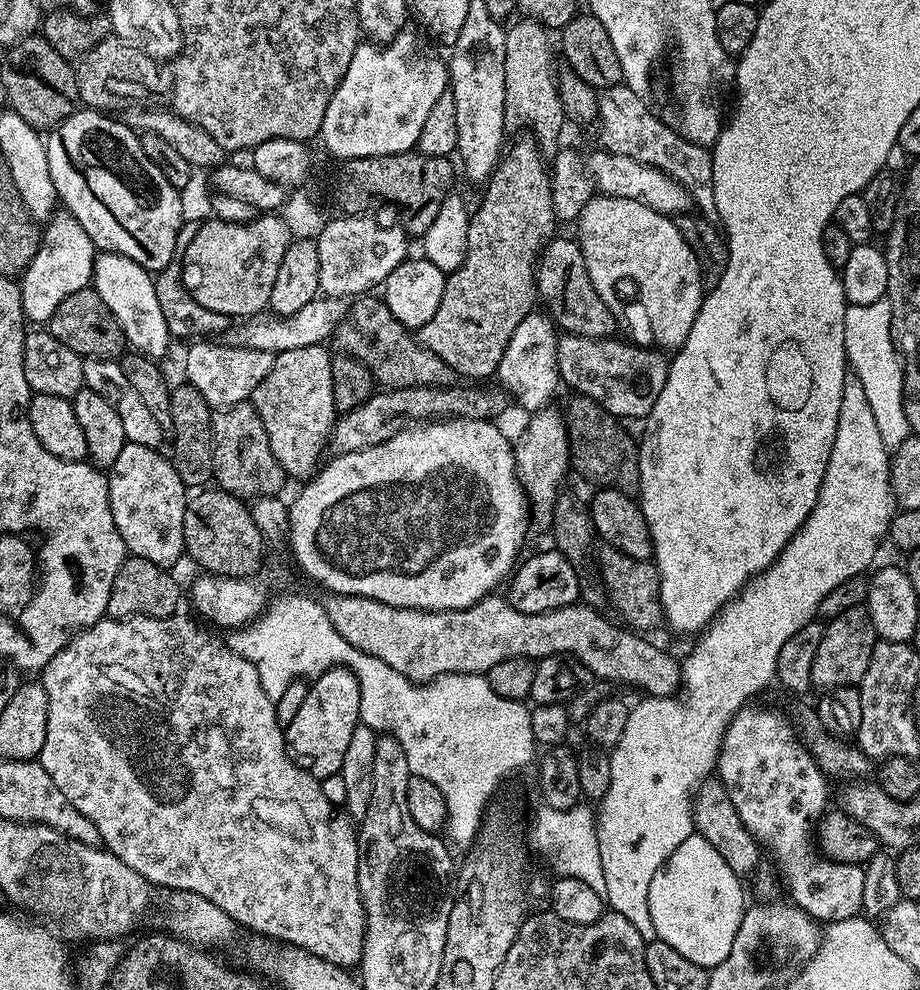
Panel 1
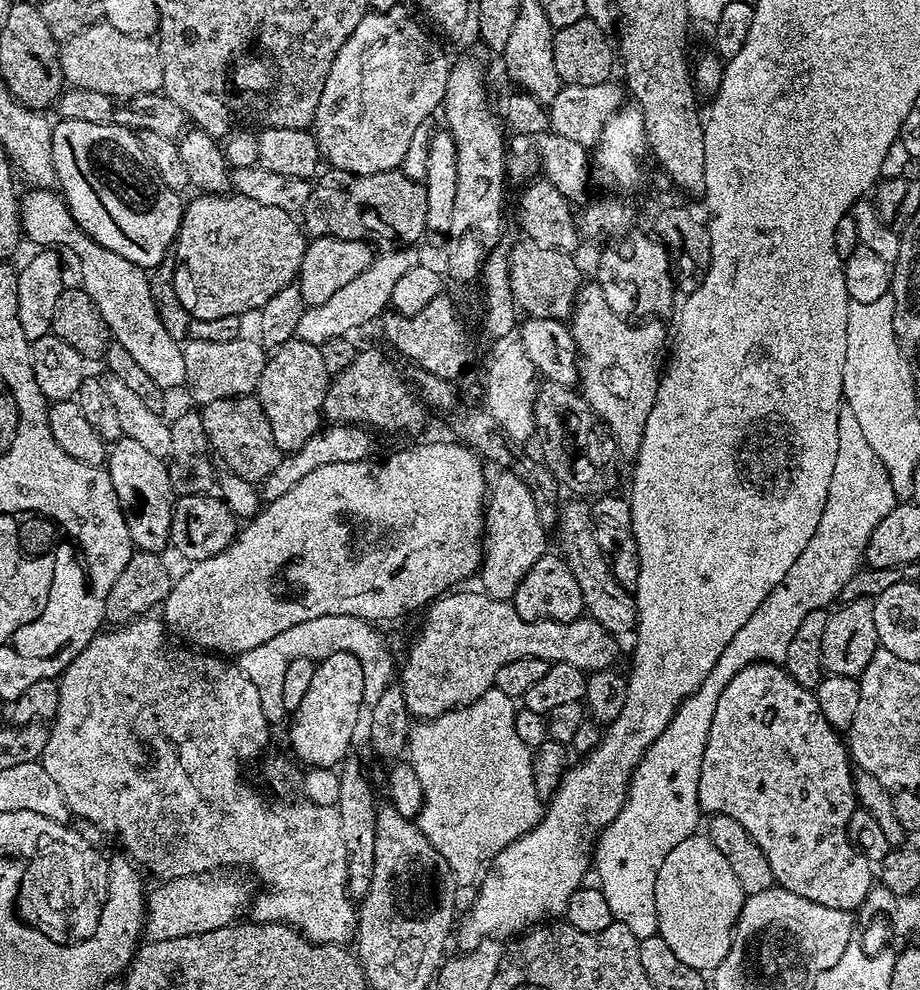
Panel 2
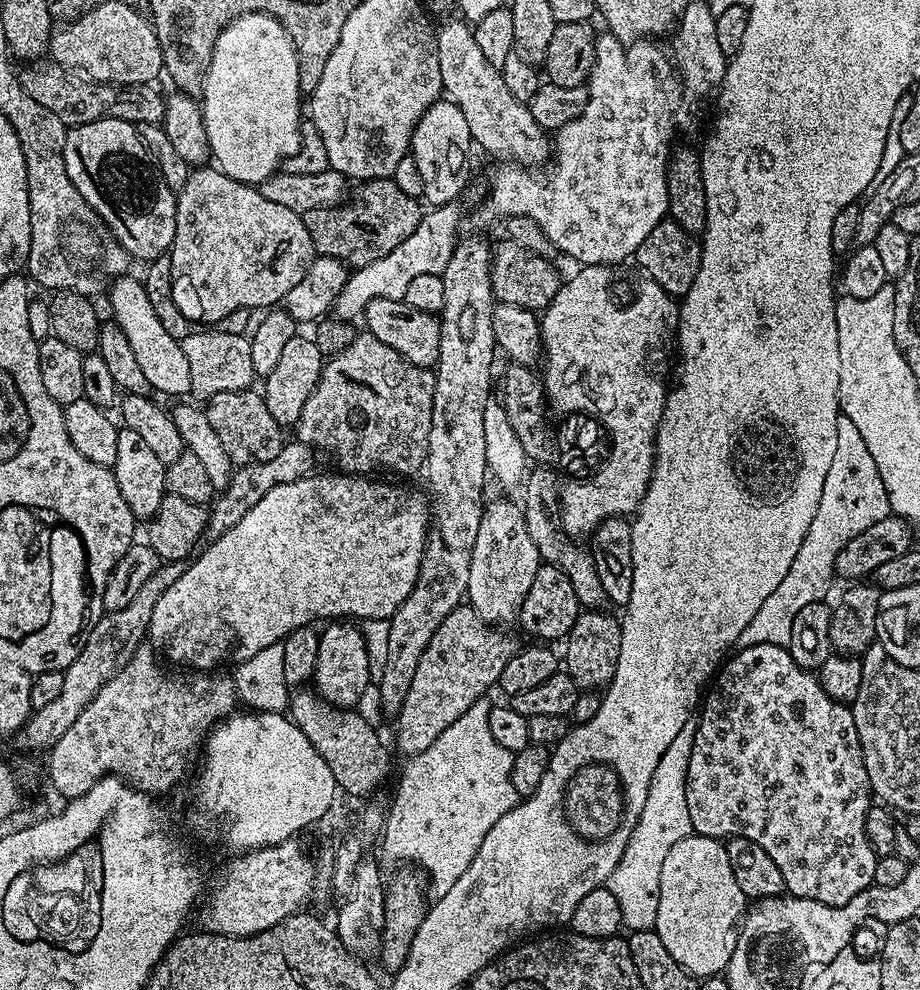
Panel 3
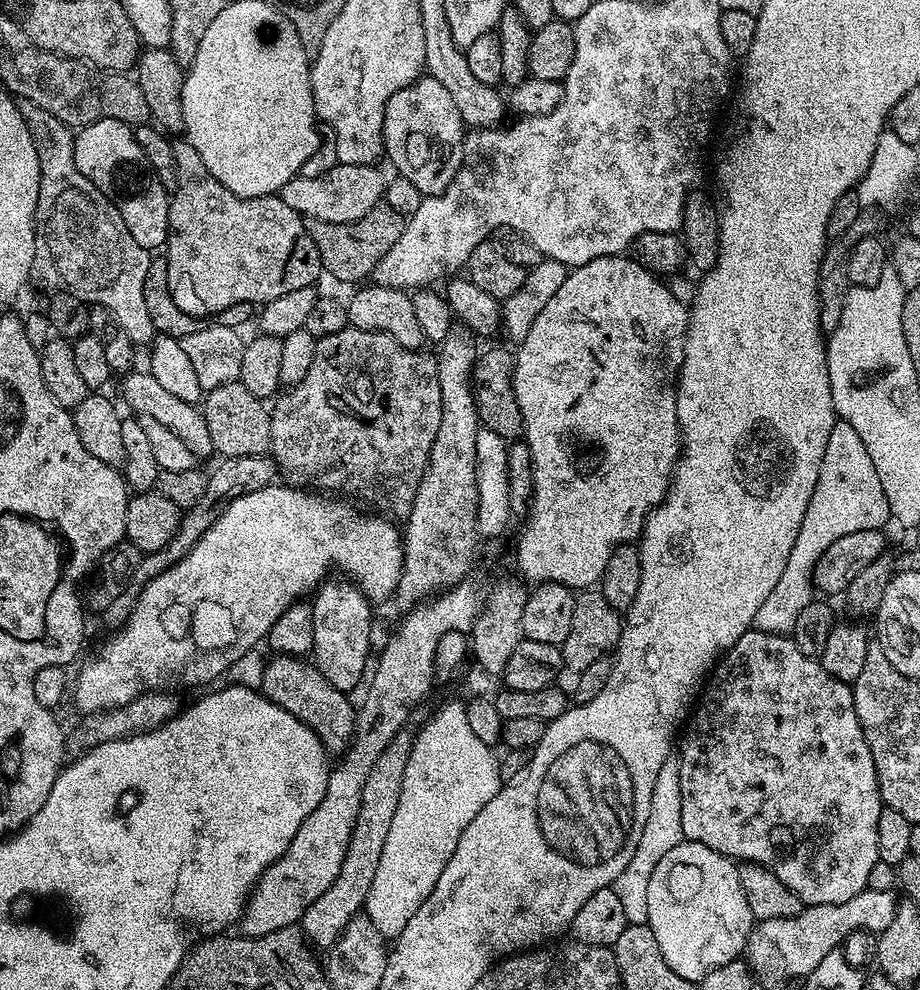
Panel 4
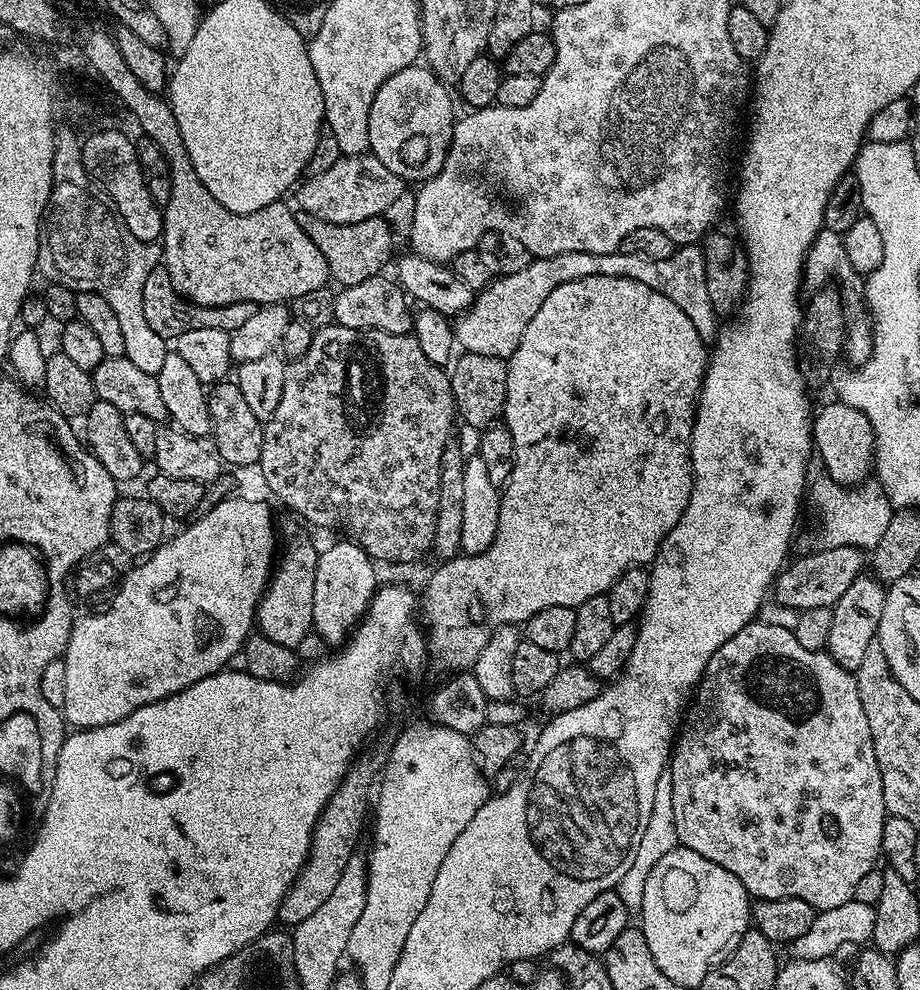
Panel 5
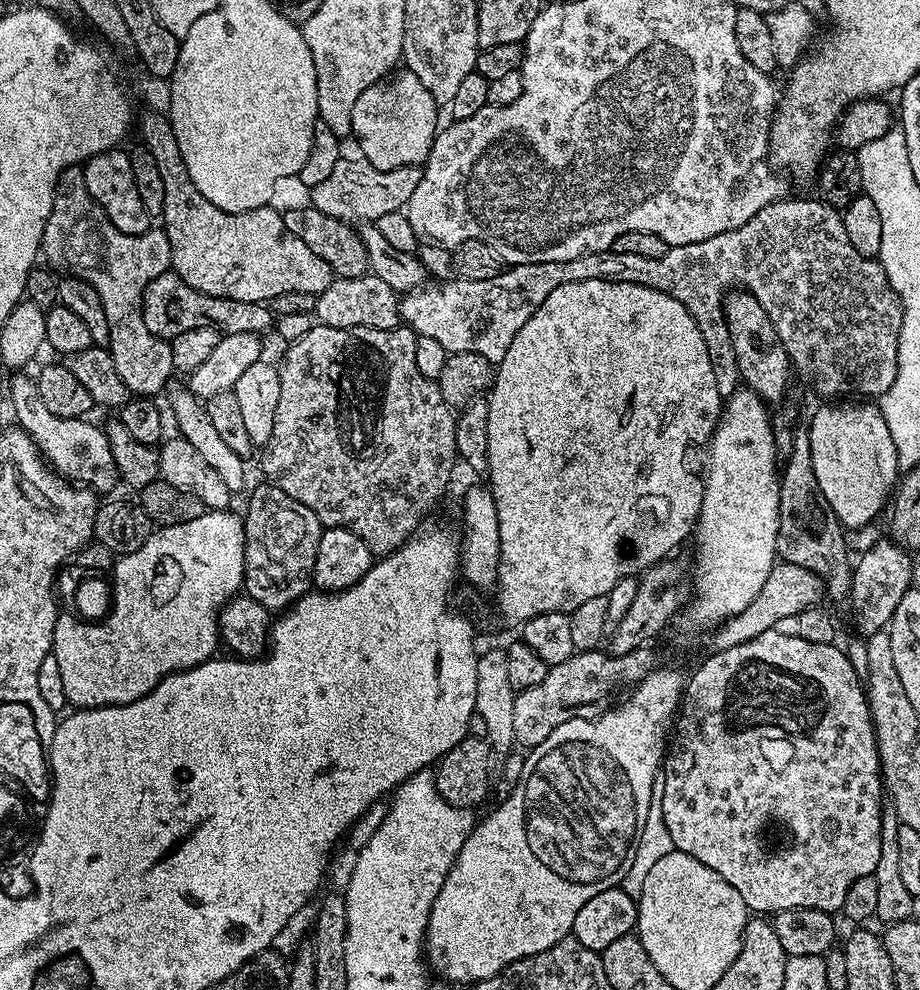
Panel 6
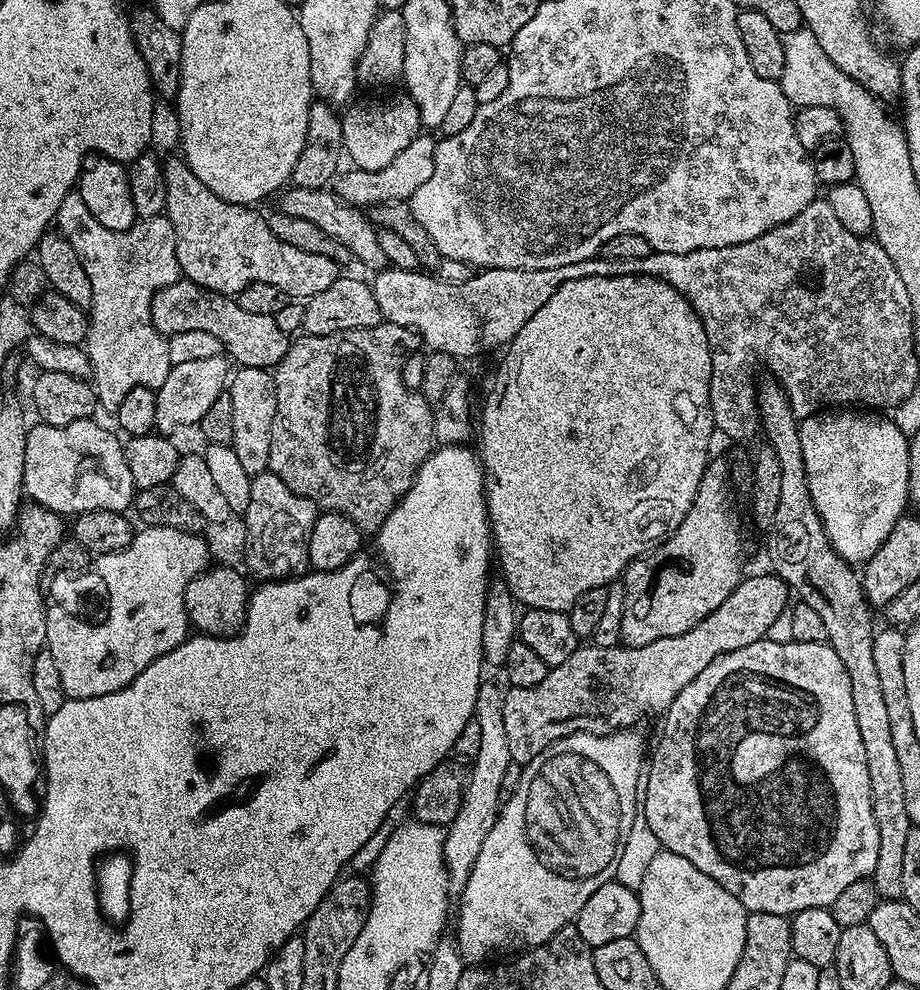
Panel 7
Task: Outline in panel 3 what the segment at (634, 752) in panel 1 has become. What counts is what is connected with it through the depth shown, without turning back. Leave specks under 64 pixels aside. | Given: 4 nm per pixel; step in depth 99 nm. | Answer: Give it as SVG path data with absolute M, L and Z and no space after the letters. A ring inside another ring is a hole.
M841 415L838 426L838 447L834 458L830 461L830 470L826 473L826 486L822 486L822 502L818 502L818 511L814 513L814 522L810 522L810 530L802 542L802 550L786 570L786 578L778 582L778 590L762 602L762 610L750 618L746 629L742 630L738 641L740 648L749 648L756 644L782 644L790 642L791 627L794 617L802 606L810 606L810 602L818 602L827 597L828 587L836 576L836 559L838 554L850 542L850 538L858 538L862 530L870 530L874 522L882 522L882 518L890 515L886 486L882 486L882 474L878 474L878 466L862 434L854 430L854 422ZM691 720L683 726L678 738L674 738L674 742L666 746L666 754L662 754L662 762L658 762L658 770L654 770L654 778L646 794L646 806L642 806L634 834L630 834L630 842L626 842L626 850L618 866L614 866L614 872L610 874L606 885L610 894L618 898L624 928L629 933L655 929L662 862L666 862L666 854L670 854L675 844L682 842L682 838L693 835L690 809L686 807L686 770L690 766L695 733L696 723Z

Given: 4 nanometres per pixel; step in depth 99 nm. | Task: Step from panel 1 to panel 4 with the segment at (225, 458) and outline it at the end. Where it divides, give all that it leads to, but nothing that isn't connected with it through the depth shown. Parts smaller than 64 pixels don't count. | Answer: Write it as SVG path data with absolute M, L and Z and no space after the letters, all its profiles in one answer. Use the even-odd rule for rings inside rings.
M239 380L218 386L203 397L202 411L206 427L210 429L213 449L221 457L262 456L270 449L270 422L272 417L265 401L260 400Z

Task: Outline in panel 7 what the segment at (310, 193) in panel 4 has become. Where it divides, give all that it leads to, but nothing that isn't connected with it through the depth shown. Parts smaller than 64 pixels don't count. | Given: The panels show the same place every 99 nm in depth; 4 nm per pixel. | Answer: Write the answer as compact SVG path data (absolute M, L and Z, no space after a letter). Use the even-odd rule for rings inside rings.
M421 134L416 136L406 149L398 154L390 165L380 171L362 171L357 168L341 173L334 184L336 194L348 204L359 208L373 208L378 204L403 203L409 201L415 190L430 178L434 172L434 154L436 153L437 141Z

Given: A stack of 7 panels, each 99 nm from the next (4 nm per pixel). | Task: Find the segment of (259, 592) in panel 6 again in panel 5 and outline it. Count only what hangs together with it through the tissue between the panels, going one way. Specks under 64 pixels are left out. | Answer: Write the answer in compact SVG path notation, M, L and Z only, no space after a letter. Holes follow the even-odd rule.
M296 540L288 549L279 553L274 564L274 571L268 586L256 605L256 624L259 635L278 642L293 650L309 635L313 635L312 619L314 618L314 570L318 548L308 540Z

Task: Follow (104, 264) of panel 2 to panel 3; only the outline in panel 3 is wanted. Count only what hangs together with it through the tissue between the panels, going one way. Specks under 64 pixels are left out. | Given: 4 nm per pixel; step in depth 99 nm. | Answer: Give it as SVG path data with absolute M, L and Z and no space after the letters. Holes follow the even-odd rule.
M125 274L112 281L106 292L107 296L108 304L112 307L111 319L119 324L122 330L126 330L126 338L130 338L130 346L134 349L134 355L137 356L142 370L146 373L146 382L150 382L150 386L157 393L165 392L168 396L180 396L176 398L187 397L191 393L192 387L190 386L190 365L186 362L186 354L182 354L180 341L175 340L170 334L166 334L162 322L158 322L158 314L154 314L154 306L150 306L150 298L146 298L143 283L137 277L135 280L132 274Z

